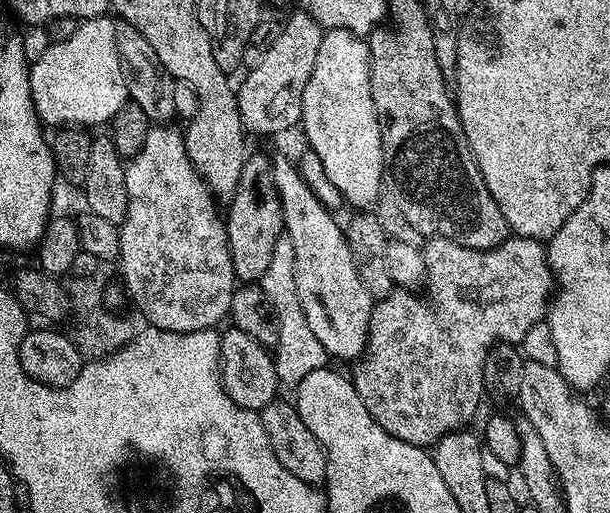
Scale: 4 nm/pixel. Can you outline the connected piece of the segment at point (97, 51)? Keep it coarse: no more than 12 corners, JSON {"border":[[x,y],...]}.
{"border":[[78,21],[29,66],[46,127],[104,127],[129,100],[117,22]]}

